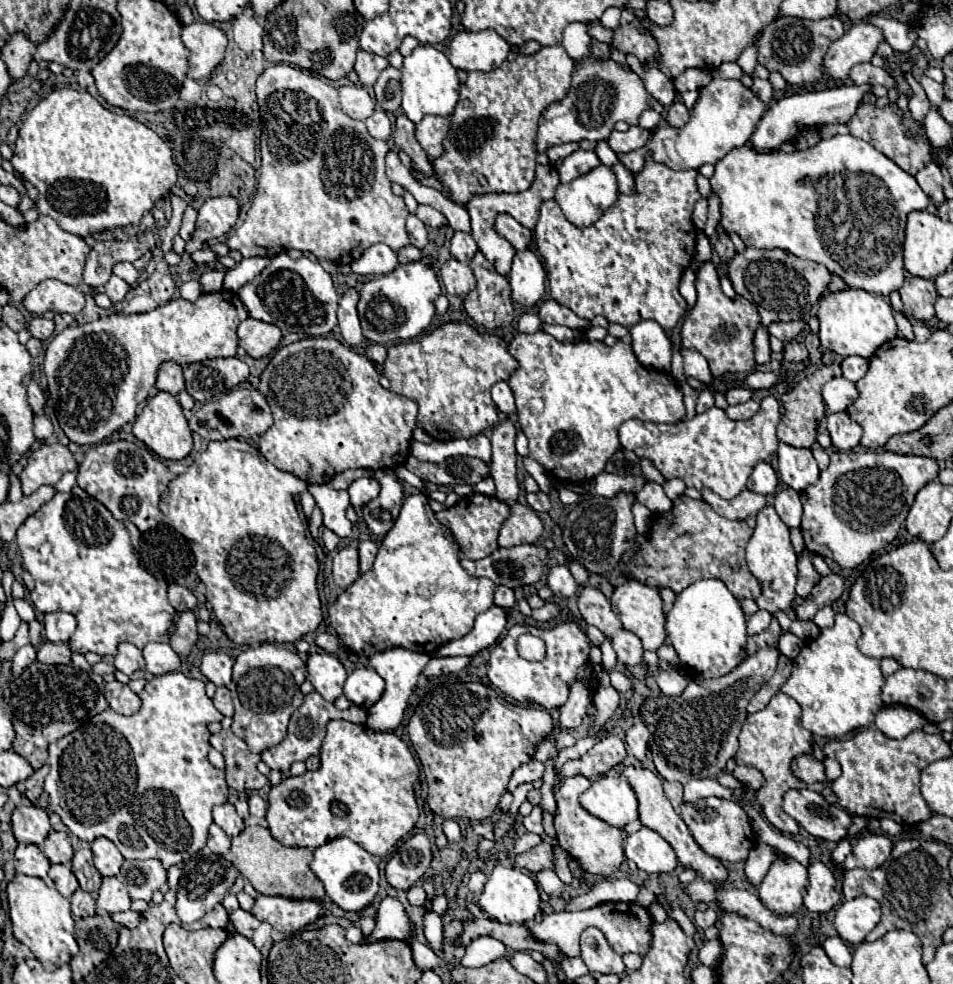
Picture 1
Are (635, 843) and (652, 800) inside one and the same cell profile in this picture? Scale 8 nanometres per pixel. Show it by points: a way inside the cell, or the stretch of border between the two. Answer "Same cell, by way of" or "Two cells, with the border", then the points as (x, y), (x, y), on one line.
Two cells, with the border (643, 825), (646, 828), (650, 828), (650, 830), (654, 830), (654, 832), (658, 832), (674, 848), (679, 865)

